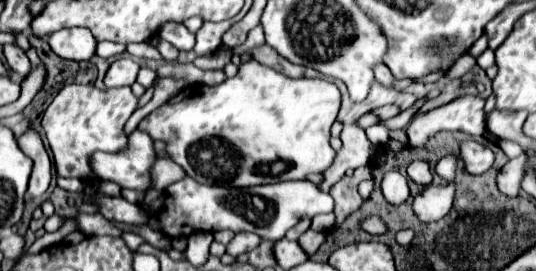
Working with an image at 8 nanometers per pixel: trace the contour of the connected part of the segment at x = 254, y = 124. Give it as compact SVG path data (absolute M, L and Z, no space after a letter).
M250 59L240 65L236 77L226 79L220 85L188 85L176 97L166 101L162 107L152 111L148 117L140 121L140 129L148 131L152 139L166 141L166 151L172 161L176 161L186 175L200 183L200 173L196 173L196 165L188 161L188 145L192 141L204 141L204 137L228 137L240 153L244 153L244 165L240 165L240 177L236 177L236 185L240 187L256 187L292 179L306 179L310 173L324 173L332 161L336 159L336 151L330 145L330 127L336 121L340 109L340 91L332 81L326 79L290 79L268 65Z

